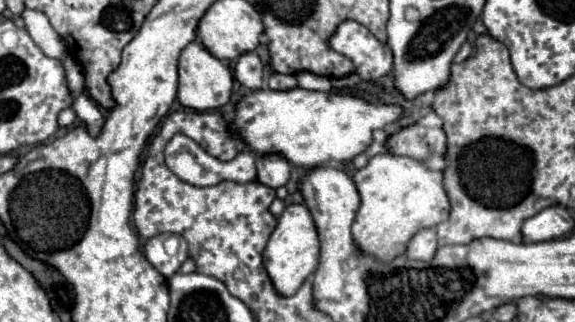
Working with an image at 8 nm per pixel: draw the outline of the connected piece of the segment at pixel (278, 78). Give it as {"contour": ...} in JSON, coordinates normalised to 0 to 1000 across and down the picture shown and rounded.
{"contour":[[[477,227],[466,245],[466,270],[477,283],[497,283],[497,276],[511,276],[518,264],[511,233],[490,233],[490,227]]]}

